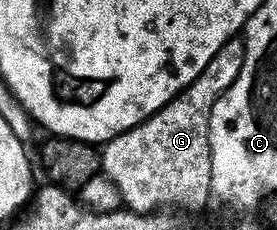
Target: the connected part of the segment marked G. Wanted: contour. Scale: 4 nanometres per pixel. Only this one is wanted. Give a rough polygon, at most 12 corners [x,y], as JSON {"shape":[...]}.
{"shape":[[222,44],[197,78],[105,141],[129,211],[212,200],[210,111],[244,66]]}

